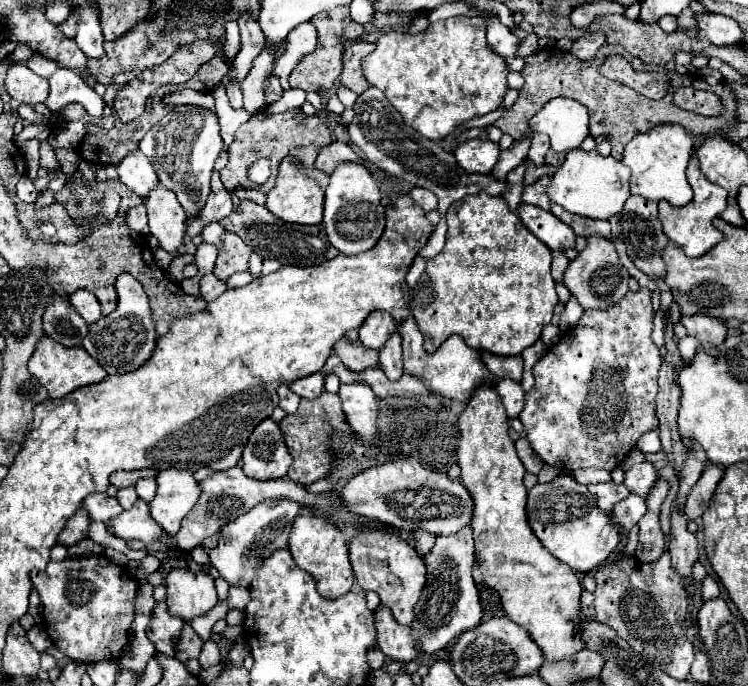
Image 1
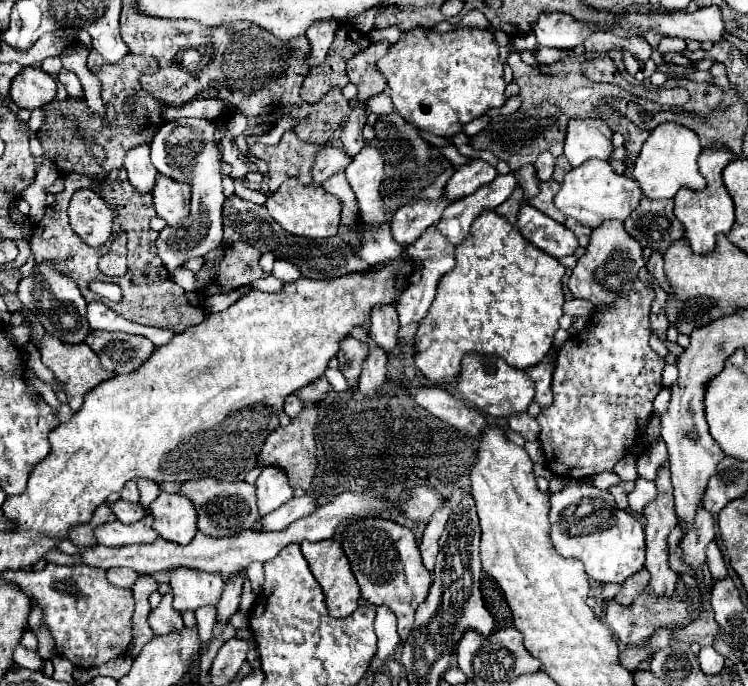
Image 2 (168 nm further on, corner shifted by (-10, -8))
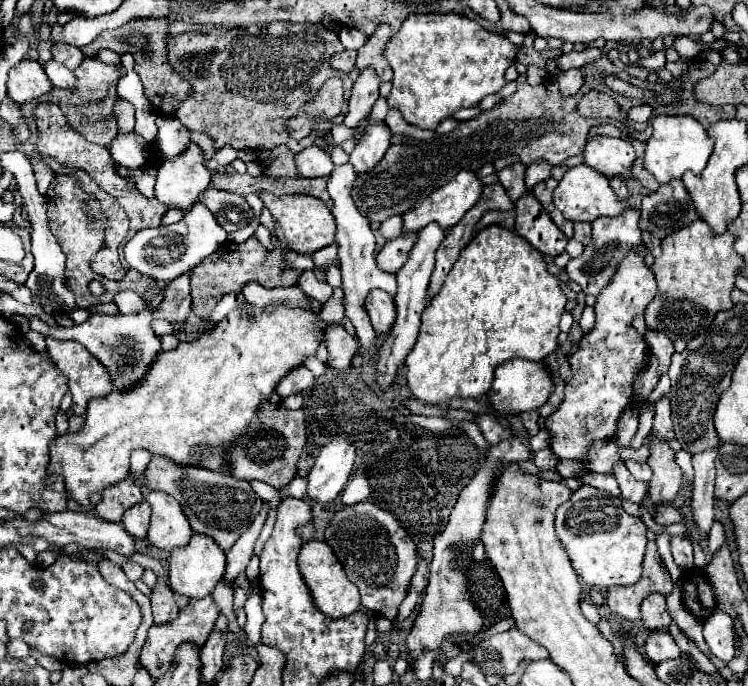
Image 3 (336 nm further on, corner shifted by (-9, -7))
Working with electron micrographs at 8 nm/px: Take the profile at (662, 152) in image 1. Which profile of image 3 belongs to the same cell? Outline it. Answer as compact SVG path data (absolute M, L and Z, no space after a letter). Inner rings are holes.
M659 115L651 121L651 127L653 135L645 147L645 169L655 177L659 185L669 185L675 179L681 179L685 171L701 175L713 151L713 141L707 137L701 123L687 115Z

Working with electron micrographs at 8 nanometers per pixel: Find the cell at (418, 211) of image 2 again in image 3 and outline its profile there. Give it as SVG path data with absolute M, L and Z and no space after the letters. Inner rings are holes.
M401 233L399 237L387 241L383 245L383 249L377 253L379 269L397 273L403 267L403 263L407 261L407 255L409 255L411 247L415 245L415 241L417 241L417 233L413 233L413 237L409 237L409 233Z

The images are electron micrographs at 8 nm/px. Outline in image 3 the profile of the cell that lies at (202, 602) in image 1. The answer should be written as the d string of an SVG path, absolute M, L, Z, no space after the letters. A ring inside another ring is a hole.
M193 535L185 547L171 551L169 583L171 583L173 593L185 595L189 599L203 599L211 595L215 585L221 581L223 573L225 573L225 553L211 537Z

